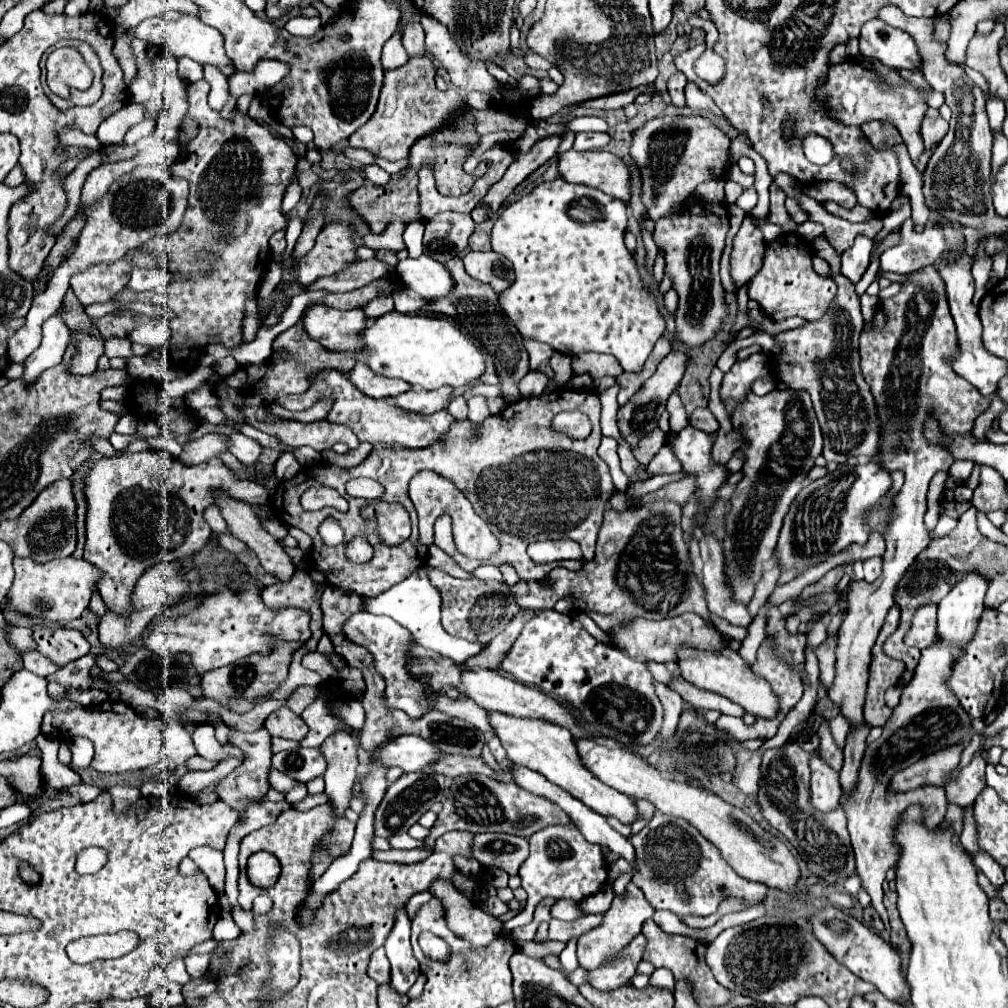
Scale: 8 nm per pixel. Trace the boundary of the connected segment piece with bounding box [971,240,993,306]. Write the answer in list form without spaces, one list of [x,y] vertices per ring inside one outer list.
[[[980,240],[979,243],[980,245],[976,251],[977,259],[971,269],[975,280],[975,293],[972,302],[977,306],[987,293],[985,285],[990,278],[993,263],[991,259],[988,259],[988,257],[984,255],[984,241]]]

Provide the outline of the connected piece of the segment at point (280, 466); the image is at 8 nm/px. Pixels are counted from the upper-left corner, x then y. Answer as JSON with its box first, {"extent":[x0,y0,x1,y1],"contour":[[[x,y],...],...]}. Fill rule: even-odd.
{"extent":[274,453,300,481],"contour":[[[282,453],[274,465],[274,475],[282,481],[282,479],[290,479],[290,475],[294,475],[298,469],[300,469],[300,463],[296,461],[296,457],[290,453]]]}

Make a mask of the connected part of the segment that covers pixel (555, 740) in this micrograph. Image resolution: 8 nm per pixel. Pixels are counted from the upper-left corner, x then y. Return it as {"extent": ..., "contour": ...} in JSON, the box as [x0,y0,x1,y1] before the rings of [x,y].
{"extent":[488,711,636,823],"contour":[[[488,711],[488,723],[490,723],[494,735],[500,739],[502,747],[506,749],[506,755],[510,761],[542,773],[548,781],[566,789],[570,795],[574,795],[584,805],[588,805],[590,809],[594,809],[596,813],[600,813],[604,817],[612,815],[612,817],[620,819],[622,823],[634,823],[636,821],[636,803],[628,795],[604,785],[602,781],[598,781],[580,763],[572,733],[568,729],[558,727],[556,723],[544,721],[544,719],[512,717],[512,715],[504,715],[498,711]]]}

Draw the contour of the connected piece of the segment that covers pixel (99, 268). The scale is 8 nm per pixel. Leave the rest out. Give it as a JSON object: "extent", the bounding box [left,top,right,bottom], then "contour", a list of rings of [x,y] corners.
{"extent":[70,259,130,307],"contour":[[[120,259],[118,263],[98,263],[70,279],[70,287],[78,301],[86,307],[92,303],[110,301],[130,281],[130,265]]]}

